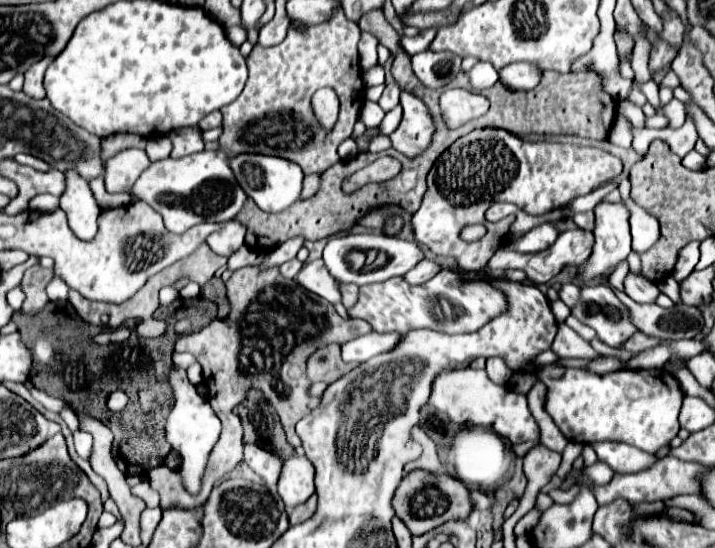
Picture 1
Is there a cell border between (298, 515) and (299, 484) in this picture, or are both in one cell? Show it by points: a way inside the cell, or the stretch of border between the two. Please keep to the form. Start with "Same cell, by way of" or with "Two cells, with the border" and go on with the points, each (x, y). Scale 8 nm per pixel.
Two cells, with the border (289, 514), (297, 506), (305, 505), (310, 500), (310, 497), (313, 496), (313, 494), (316, 492)

